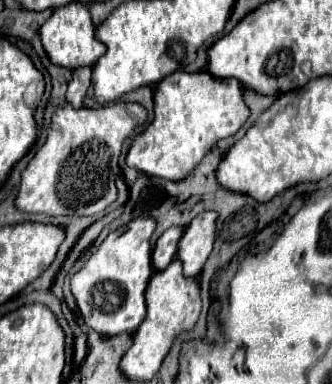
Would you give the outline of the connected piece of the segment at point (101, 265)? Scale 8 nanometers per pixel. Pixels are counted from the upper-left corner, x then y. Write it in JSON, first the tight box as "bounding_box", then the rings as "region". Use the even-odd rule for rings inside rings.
{"bounding_box":[71,218,155,334],"region":[[[135,218],[123,230],[111,232],[101,248],[87,260],[87,264],[71,278],[71,292],[85,324],[103,334],[135,334],[145,320],[145,290],[153,274],[151,264],[151,236],[155,232],[153,218]]]}

